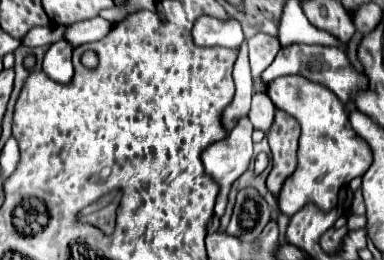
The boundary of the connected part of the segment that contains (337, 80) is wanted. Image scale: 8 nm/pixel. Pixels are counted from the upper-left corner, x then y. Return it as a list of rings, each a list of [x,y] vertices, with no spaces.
[[[292,44],[286,48],[280,48],[280,54],[274,58],[274,62],[262,72],[260,80],[264,84],[270,84],[274,78],[278,76],[286,76],[286,74],[302,74],[314,82],[320,82],[324,86],[328,86],[344,104],[354,102],[354,98],[366,90],[368,86],[368,78],[364,72],[356,70],[346,52],[340,48],[326,48],[326,46],[306,46],[306,44]]]

